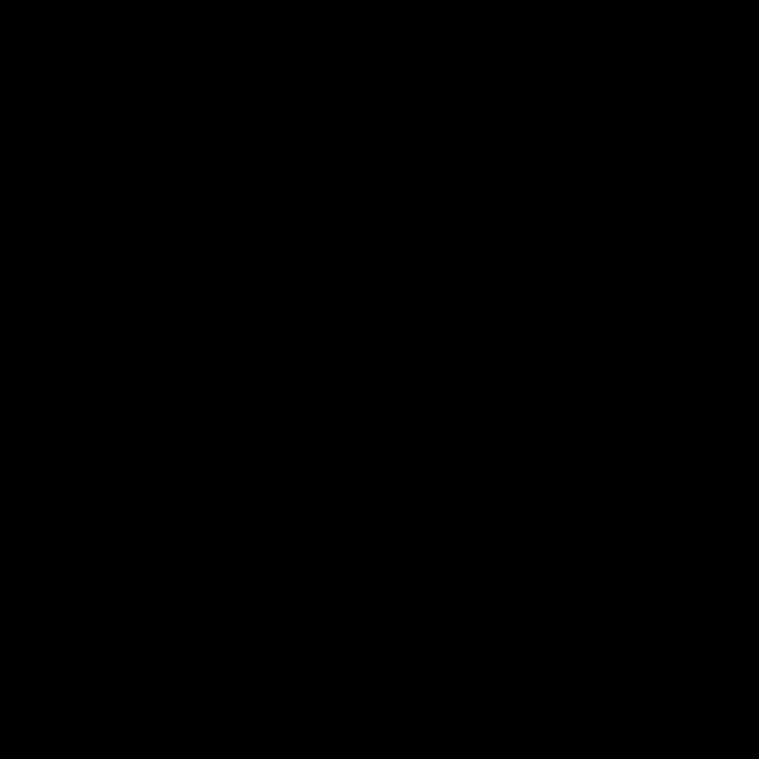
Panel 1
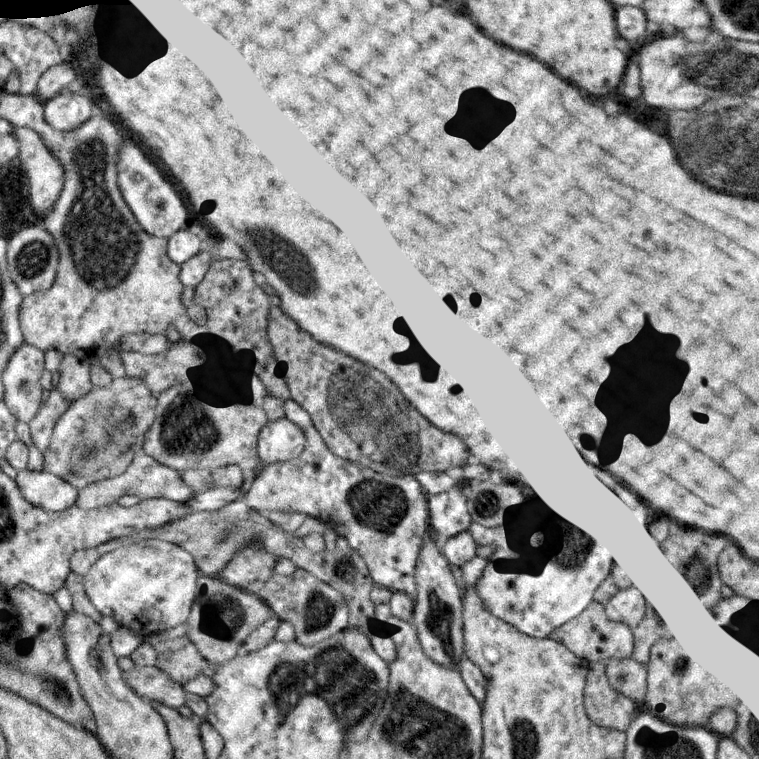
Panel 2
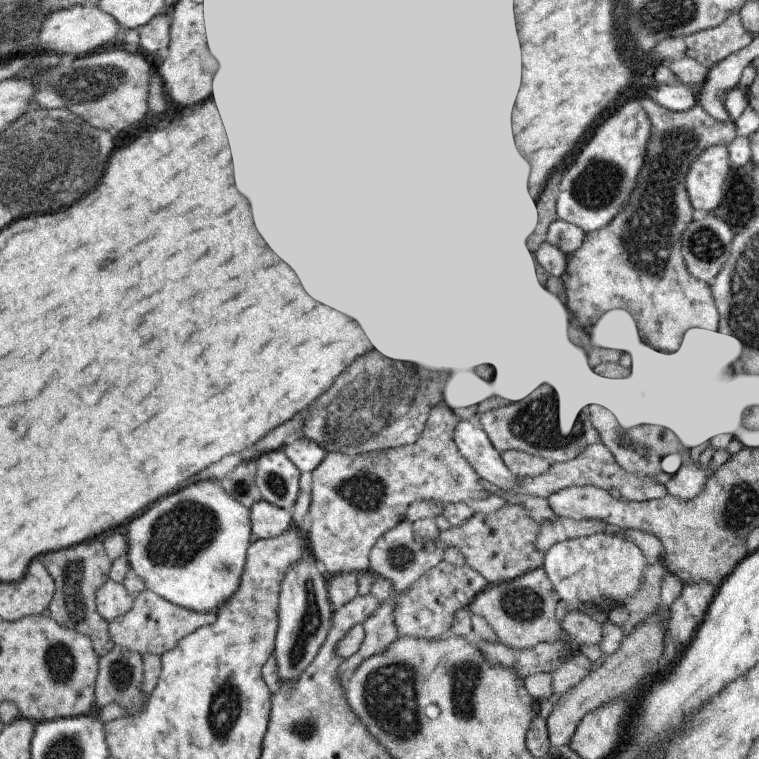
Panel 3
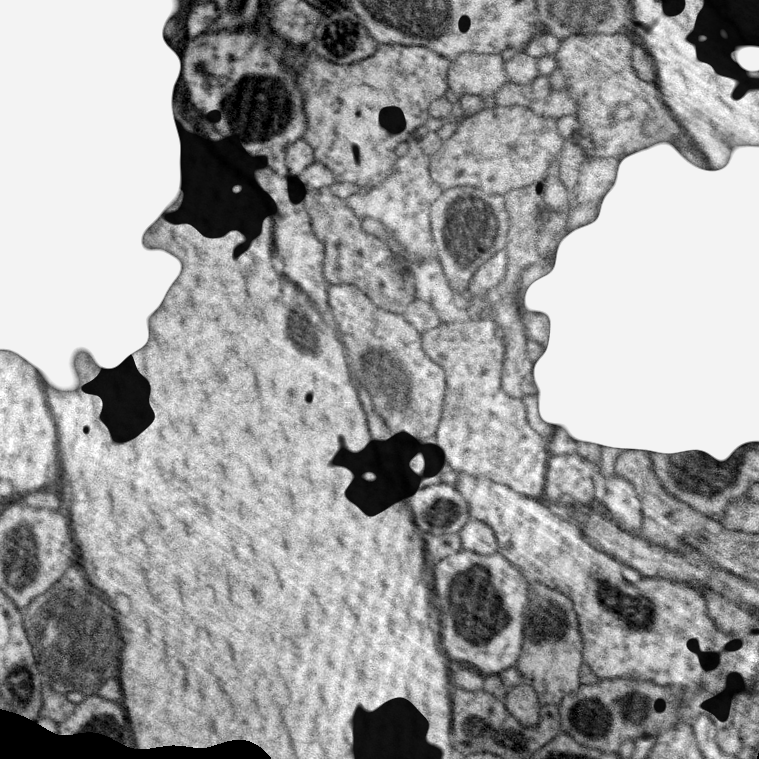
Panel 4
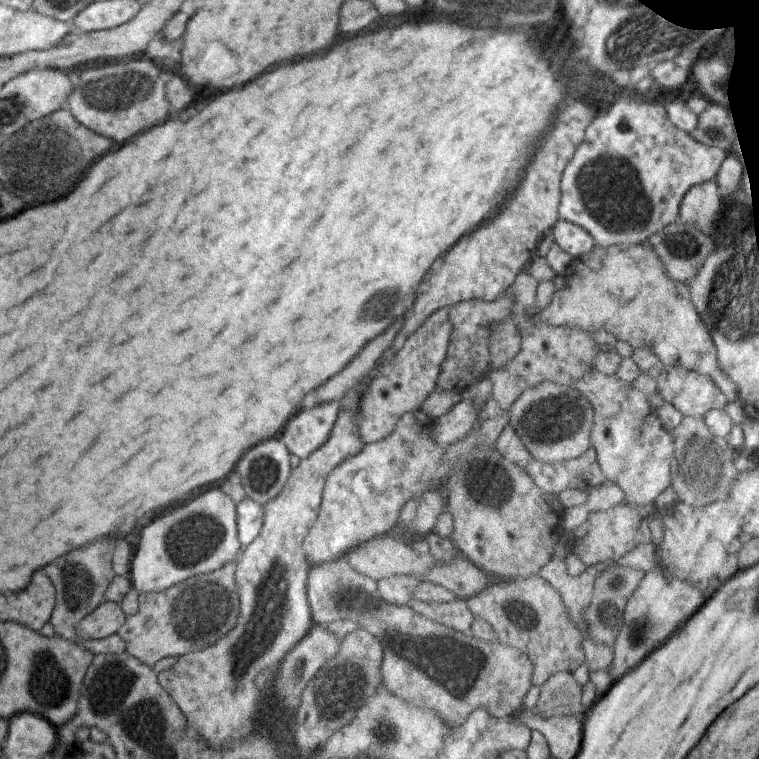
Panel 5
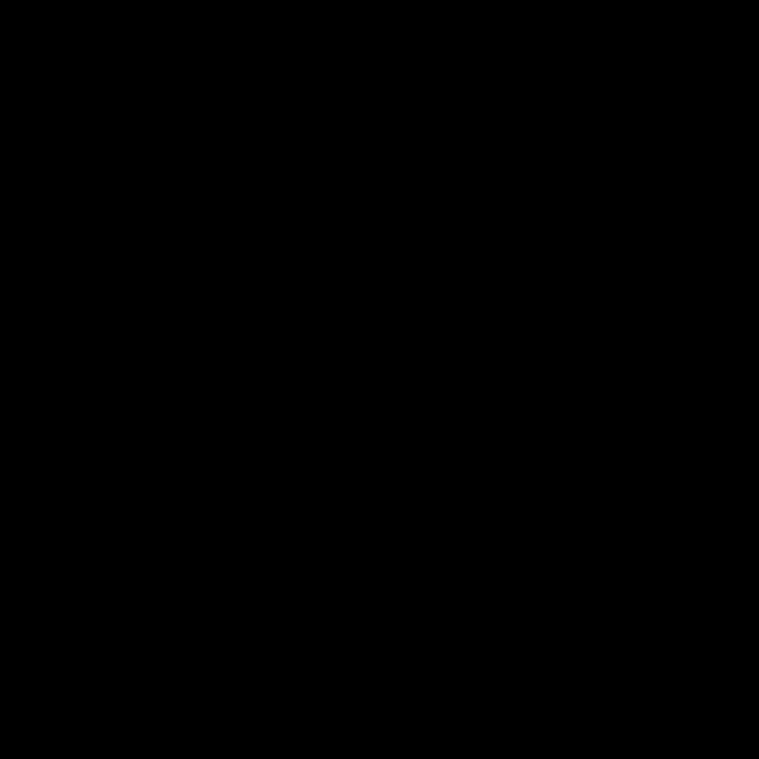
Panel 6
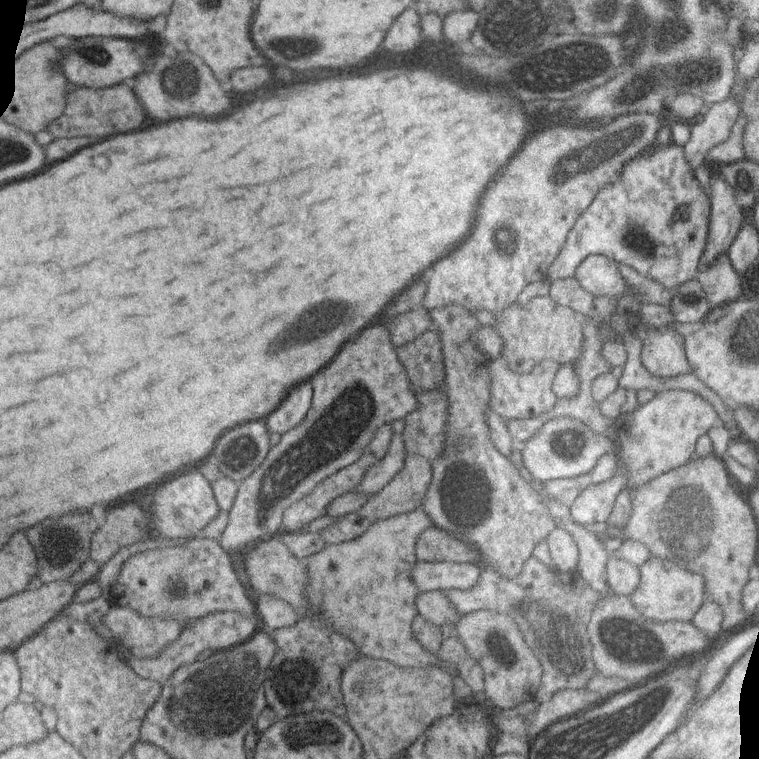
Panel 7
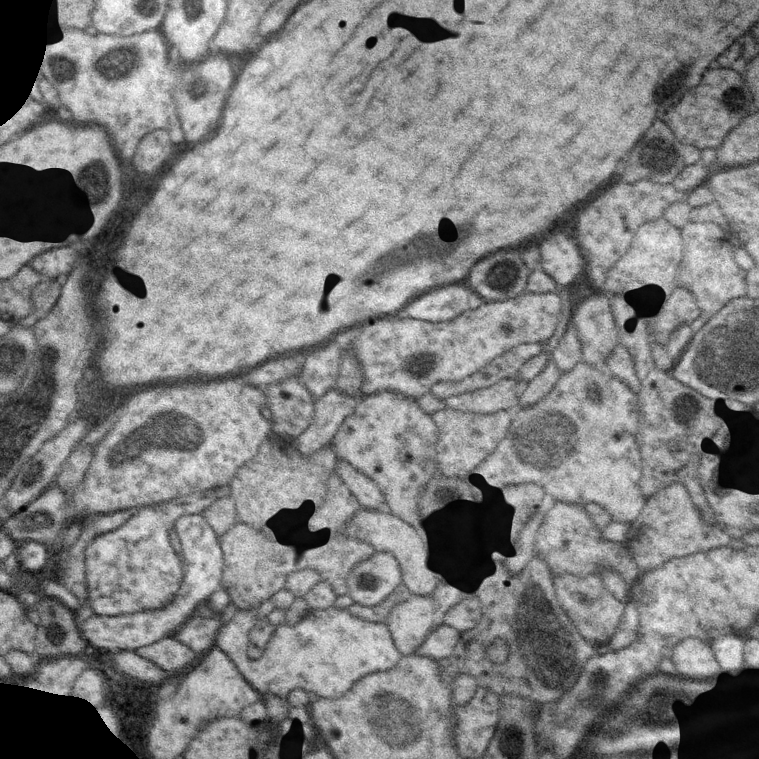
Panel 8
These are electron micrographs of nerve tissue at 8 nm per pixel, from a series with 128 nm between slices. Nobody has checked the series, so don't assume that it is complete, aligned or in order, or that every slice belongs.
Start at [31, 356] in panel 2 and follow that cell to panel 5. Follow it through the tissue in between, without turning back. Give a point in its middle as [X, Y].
[690, 393]

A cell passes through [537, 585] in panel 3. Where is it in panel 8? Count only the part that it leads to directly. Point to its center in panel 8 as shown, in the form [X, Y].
[594, 612]

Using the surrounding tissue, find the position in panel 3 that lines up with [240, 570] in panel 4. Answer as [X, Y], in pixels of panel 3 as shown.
[157, 301]

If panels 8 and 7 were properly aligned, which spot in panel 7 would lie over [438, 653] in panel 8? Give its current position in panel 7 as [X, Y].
[606, 543]

